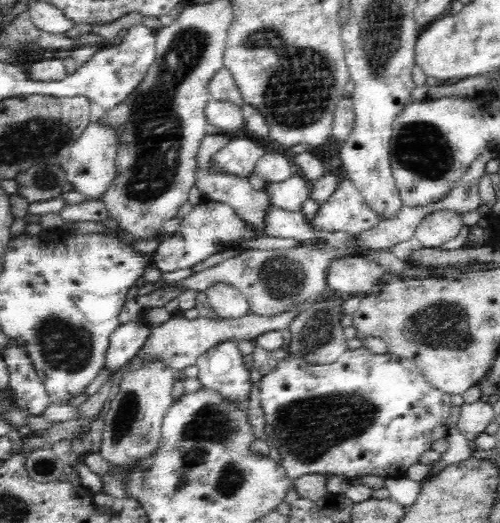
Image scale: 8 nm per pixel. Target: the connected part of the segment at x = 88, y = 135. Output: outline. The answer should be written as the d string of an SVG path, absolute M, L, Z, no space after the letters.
M101 122L88 124L70 148L66 180L73 185L73 191L77 191L77 194L81 194L86 200L94 202L102 198L118 173L116 156L119 143L114 130L109 126L101 126Z

